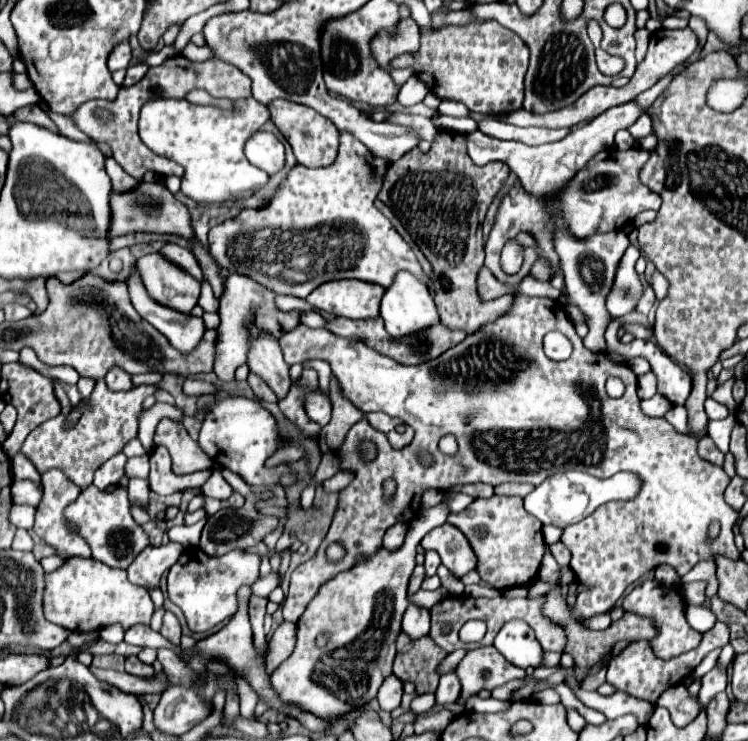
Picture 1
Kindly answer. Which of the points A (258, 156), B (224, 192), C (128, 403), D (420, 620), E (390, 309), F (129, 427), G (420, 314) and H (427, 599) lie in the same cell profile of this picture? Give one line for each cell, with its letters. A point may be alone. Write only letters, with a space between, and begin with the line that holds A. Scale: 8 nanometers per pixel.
A
B
C F
D
E G
H

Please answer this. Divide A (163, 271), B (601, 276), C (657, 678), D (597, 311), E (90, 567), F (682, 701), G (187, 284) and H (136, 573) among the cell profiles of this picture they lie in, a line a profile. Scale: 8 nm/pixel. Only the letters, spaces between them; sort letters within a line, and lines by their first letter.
A G
B D
C
E
F
H

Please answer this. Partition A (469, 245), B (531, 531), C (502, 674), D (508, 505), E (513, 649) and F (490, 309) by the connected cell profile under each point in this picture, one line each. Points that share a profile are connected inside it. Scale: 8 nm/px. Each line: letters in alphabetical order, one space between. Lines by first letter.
A F
B D
C
E

